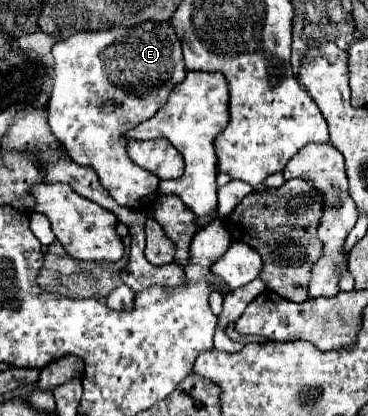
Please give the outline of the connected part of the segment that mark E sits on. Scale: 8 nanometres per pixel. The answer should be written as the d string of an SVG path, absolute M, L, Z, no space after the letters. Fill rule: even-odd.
M143 22L135 28L115 26L109 30L85 30L73 34L67 40L57 42L53 46L53 58L55 58L55 78L49 98L49 126L55 138L67 148L69 156L77 164L91 166L97 172L99 182L119 206L141 210L145 196L157 196L159 180L153 172L141 168L129 158L125 134L137 124L153 118L155 112L163 108L173 88L185 80L187 68L183 62L181 40L175 28L169 22L163 24ZM109 102L119 102L119 106L113 112L107 112L103 108Z

